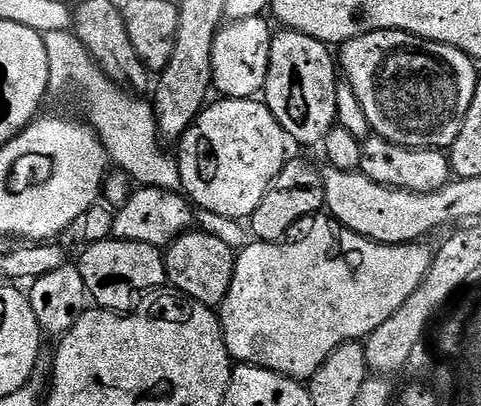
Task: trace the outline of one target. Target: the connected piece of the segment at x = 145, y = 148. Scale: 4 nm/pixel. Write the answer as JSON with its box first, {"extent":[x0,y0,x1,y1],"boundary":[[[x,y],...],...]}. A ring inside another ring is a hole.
{"extent":[43,30,180,190],"boundary":[[[53,30],[53,34],[43,34],[45,50],[49,54],[49,74],[51,83],[57,89],[76,88],[81,99],[87,103],[86,119],[98,133],[108,157],[115,160],[143,186],[175,190],[180,187],[179,161],[174,155],[166,156],[155,152],[159,148],[161,133],[155,110],[138,95],[124,90],[116,84],[89,54],[89,50],[74,31]]]}

